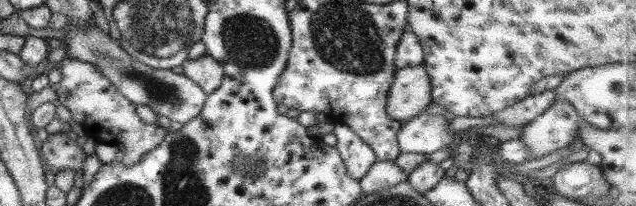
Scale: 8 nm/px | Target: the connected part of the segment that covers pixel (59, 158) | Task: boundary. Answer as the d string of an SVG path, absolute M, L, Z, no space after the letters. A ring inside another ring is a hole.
M64 129L65 134L48 134L47 139L39 144L43 163L54 174L62 169L78 171L84 161L82 148L76 144L76 140L68 137L66 131Z

